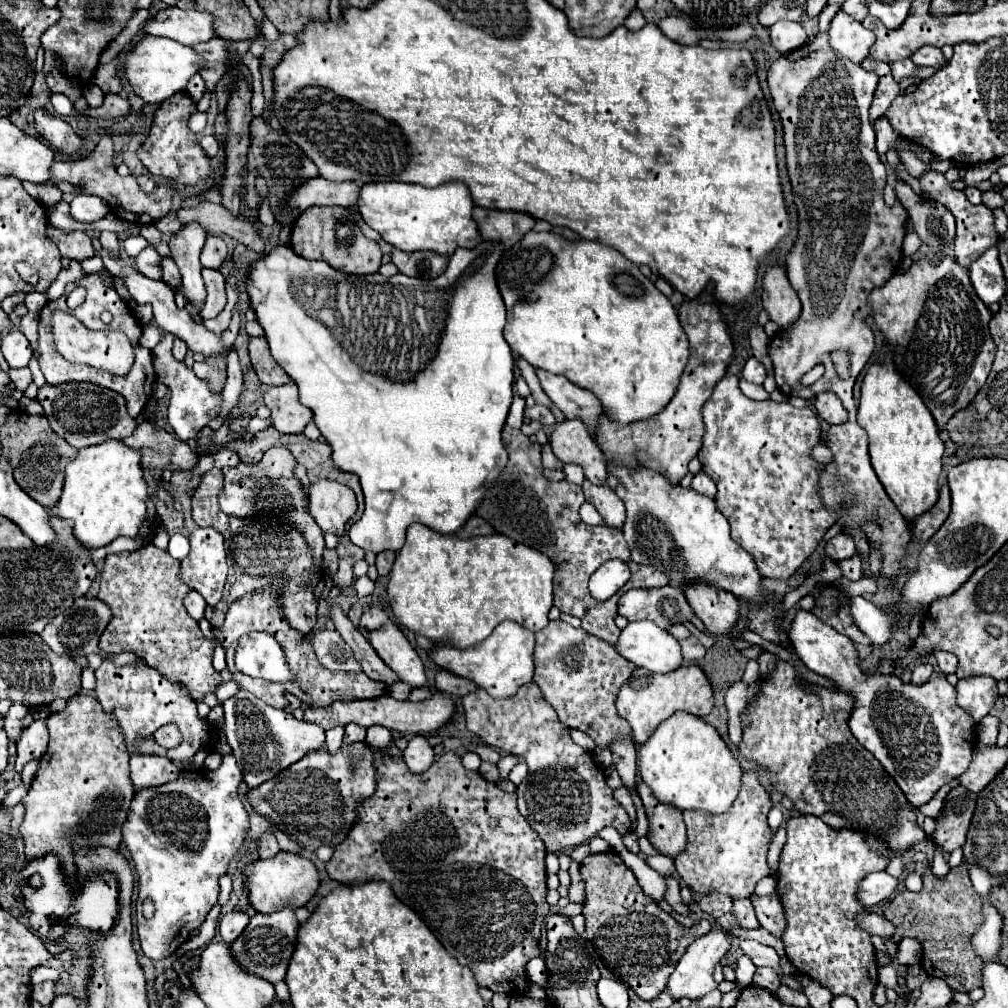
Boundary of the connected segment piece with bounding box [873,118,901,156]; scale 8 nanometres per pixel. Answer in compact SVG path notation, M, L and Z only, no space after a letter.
M879 118L875 122L875 146L877 146L877 154L883 156L887 150L895 148L895 138L901 138L899 134L895 134L895 130L889 126L887 118Z

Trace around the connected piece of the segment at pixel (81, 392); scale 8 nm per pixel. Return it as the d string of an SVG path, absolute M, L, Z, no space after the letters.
M67 382L67 384L45 384L37 394L39 404L43 406L45 416L49 418L51 428L65 438L71 446L83 446L83 432L95 432L101 438L127 438L129 432L137 428L137 422L129 416L125 398L117 392L99 388L89 382Z

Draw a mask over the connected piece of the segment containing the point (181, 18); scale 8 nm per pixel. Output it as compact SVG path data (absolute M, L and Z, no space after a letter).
M167 8L155 12L143 26L145 34L171 38L179 44L193 46L215 38L213 30L213 16L199 10L181 10L181 8Z

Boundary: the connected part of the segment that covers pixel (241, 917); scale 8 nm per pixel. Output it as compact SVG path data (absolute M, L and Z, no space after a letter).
M229 912L223 914L221 922L219 922L219 934L223 940L233 942L237 938L237 934L241 934L245 930L245 926L249 924L249 916L243 912Z

